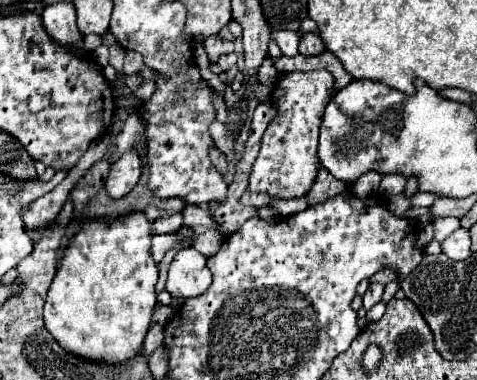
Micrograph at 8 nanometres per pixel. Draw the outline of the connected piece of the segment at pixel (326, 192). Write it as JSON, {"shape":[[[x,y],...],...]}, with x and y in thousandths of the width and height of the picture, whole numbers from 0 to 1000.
{"shape":[[[669,442],[669,458],[665,458],[665,474],[656,484],[656,495],[648,500],[644,511],[644,532],[648,537],[665,537],[681,521],[694,521],[694,516],[706,516],[711,500],[723,495],[723,479],[719,474],[706,474],[698,468],[681,442]]]}

